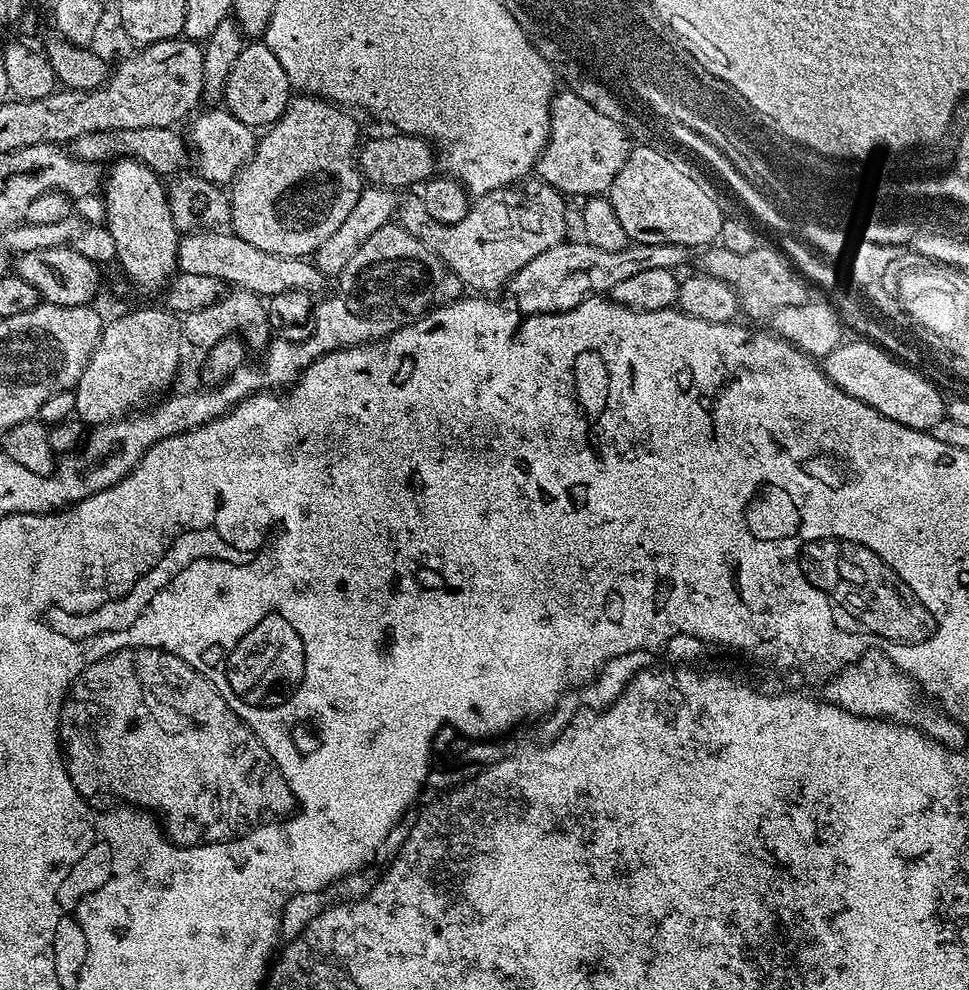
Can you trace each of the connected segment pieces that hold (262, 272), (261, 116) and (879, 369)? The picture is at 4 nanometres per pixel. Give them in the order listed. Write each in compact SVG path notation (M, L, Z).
M197 230L181 235L178 242L177 269L186 274L198 274L216 278L224 286L250 290L261 298L269 298L287 291L317 294L324 288L326 278L311 259L302 256L279 256L266 254L258 246L250 246L231 230Z
M245 43L242 54L238 54L238 62L234 62L234 70L230 70L230 78L226 78L223 107L246 126L264 130L288 111L288 101L293 96L294 89L286 78L286 70L282 70L282 62L274 58L274 54L264 43Z
M845 339L838 347L826 357L823 357L822 367L830 378L842 389L847 396L878 410L886 418L898 422L907 428L913 428L919 432L927 432L946 416L946 396L943 396L926 377L920 372L915 372L912 368L907 368L904 364L899 364L892 356L887 356L876 344L871 344L868 340Z

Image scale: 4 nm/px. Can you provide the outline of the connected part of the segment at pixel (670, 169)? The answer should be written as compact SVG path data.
M656 146L633 147L622 170L618 170L618 178L614 178L614 182L608 187L606 195L614 206L614 214L618 214L618 222L622 222L622 230L626 230L629 241L637 244L676 243L693 250L715 245L719 241L726 212L720 209L719 202L699 184L697 177L682 174L670 162L668 154L660 153L659 150L661 149Z

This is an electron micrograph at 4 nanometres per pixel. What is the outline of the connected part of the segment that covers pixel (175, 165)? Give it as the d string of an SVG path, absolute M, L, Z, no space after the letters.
M139 128L138 130L110 130L109 132L91 132L82 134L70 141L70 151L79 160L92 163L117 161L121 158L142 162L150 171L161 178L170 178L185 171L190 162L190 144L182 135L170 128Z

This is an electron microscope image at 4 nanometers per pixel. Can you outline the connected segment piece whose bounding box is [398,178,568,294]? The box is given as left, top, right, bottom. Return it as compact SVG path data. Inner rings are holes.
M525 178L515 184L508 184L498 190L490 190L486 195L479 197L469 207L466 218L462 222L447 224L438 222L438 218L433 218L426 210L426 202L422 202L419 194L408 194L399 201L398 223L406 230L406 234L414 234L418 242L426 246L439 258L441 264L451 275L460 279L461 285L468 284L473 293L476 294L496 294L499 288L503 289L526 262L538 258L545 250L550 250L550 246L558 246L565 243L564 231L568 228L568 208L564 193L559 192L554 186L547 184L545 180L539 178Z

